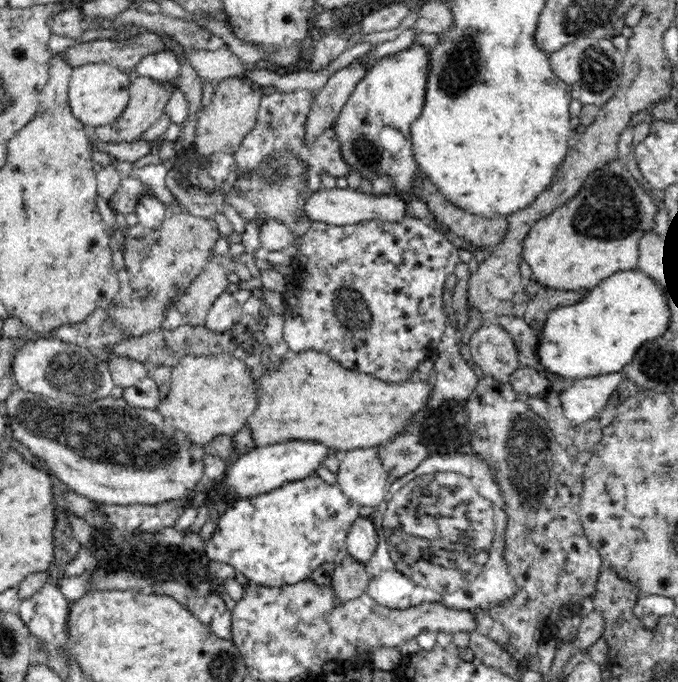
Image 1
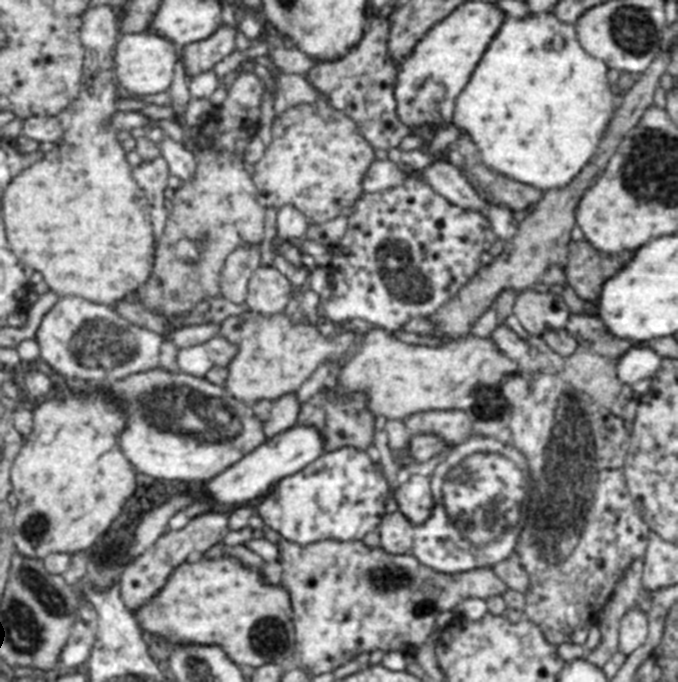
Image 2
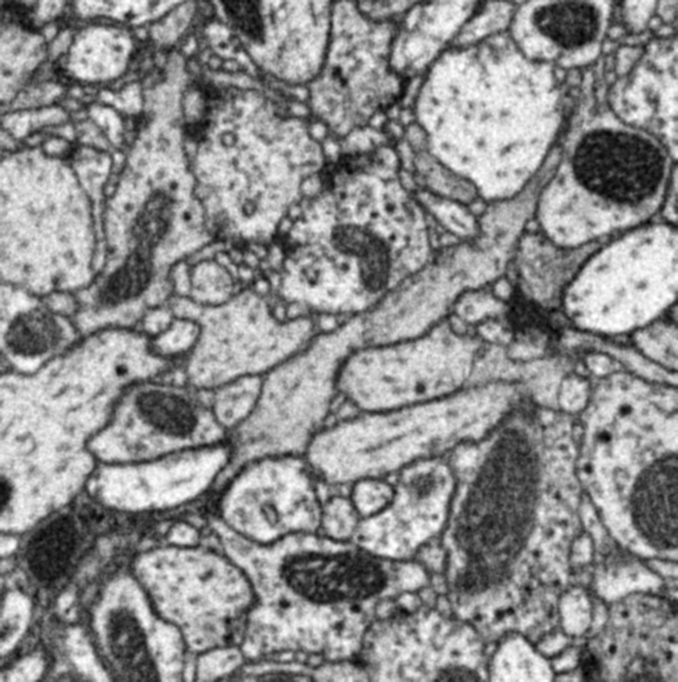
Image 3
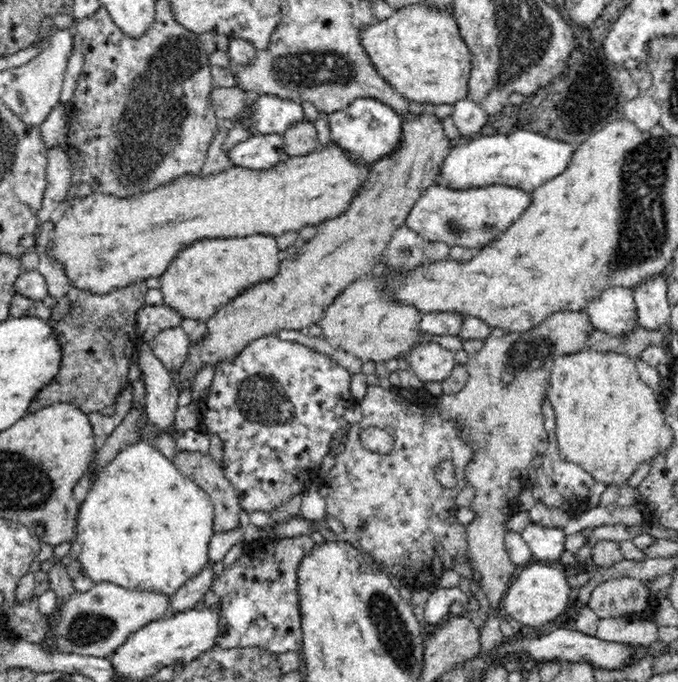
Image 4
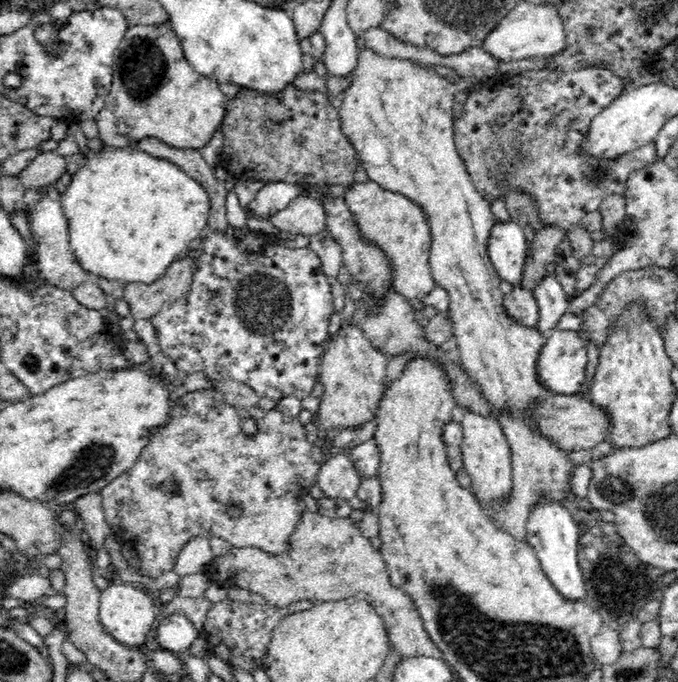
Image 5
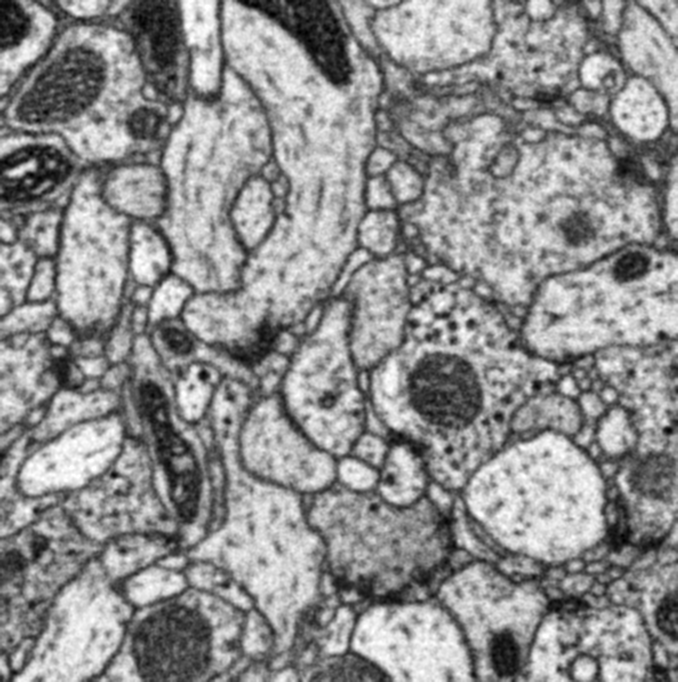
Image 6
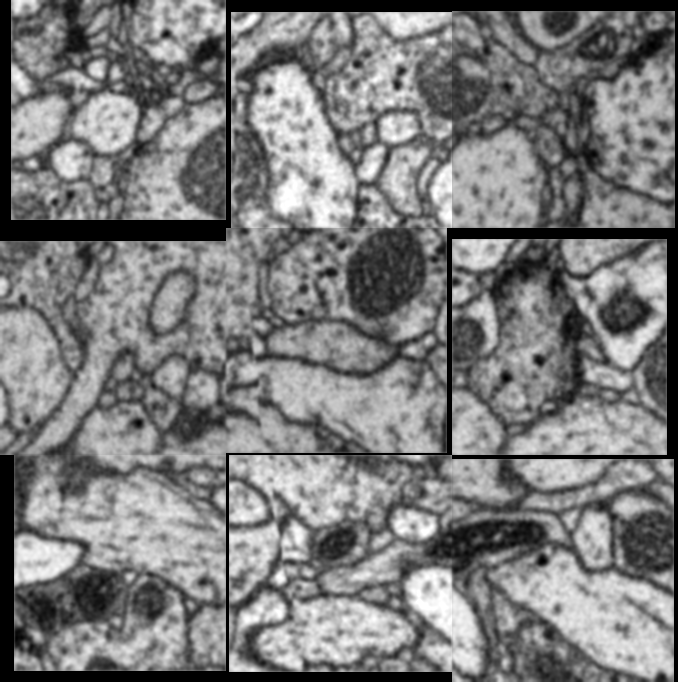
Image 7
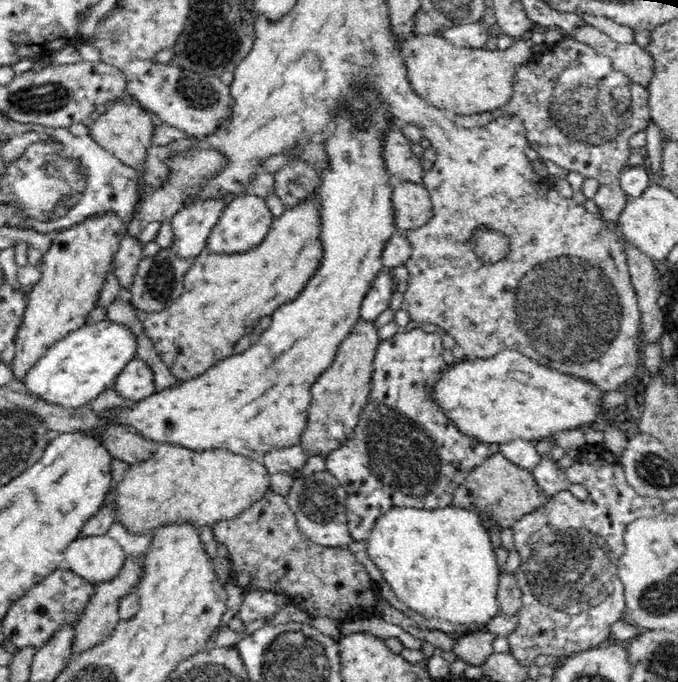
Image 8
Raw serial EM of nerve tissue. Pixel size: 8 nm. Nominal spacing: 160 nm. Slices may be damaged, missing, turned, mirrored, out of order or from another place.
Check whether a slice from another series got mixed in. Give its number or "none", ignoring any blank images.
none

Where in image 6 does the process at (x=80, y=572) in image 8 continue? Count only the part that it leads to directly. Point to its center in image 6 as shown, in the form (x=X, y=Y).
(x=155, y=584)

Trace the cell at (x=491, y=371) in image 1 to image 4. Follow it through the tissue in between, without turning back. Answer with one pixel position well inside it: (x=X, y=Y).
(x=170, y=347)

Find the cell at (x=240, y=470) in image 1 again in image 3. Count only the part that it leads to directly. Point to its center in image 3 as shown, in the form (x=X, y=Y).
(x=154, y=487)

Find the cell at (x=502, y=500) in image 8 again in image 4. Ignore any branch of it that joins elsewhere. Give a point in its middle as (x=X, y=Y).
(x=199, y=467)

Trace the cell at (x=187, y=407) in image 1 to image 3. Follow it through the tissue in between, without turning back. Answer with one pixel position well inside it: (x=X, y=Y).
(x=240, y=339)

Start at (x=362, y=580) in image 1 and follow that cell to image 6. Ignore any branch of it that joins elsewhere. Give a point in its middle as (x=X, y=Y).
(x=280, y=29)

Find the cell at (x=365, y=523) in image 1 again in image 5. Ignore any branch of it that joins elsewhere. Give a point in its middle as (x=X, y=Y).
(x=508, y=249)

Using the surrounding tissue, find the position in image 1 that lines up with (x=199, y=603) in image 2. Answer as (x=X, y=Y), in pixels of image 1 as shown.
(x=152, y=631)

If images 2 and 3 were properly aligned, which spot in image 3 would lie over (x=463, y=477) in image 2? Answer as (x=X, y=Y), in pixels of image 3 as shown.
(x=406, y=475)

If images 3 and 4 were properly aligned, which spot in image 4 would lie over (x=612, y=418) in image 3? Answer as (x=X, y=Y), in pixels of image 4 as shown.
(x=27, y=227)

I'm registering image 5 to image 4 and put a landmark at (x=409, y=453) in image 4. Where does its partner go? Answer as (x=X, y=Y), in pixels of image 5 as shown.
(x=245, y=467)

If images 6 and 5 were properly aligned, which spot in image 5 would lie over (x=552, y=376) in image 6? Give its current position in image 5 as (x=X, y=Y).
(x=151, y=332)

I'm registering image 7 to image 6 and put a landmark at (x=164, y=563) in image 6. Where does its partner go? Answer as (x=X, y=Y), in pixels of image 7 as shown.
(x=570, y=557)

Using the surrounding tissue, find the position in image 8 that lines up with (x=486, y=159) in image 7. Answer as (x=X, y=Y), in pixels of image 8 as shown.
(x=481, y=576)

